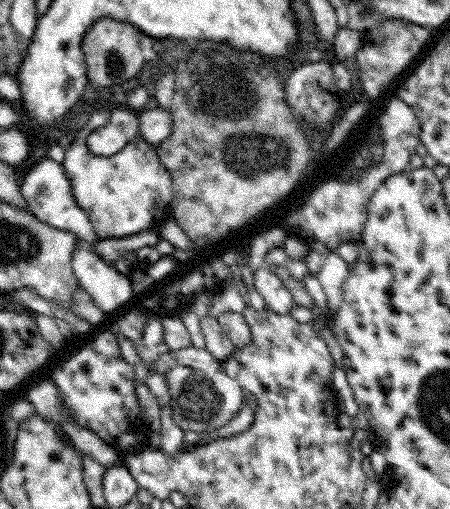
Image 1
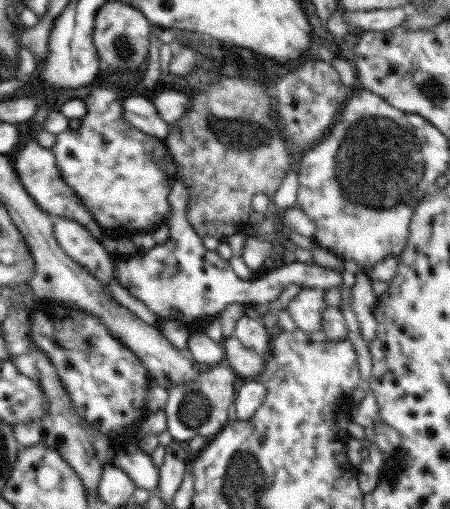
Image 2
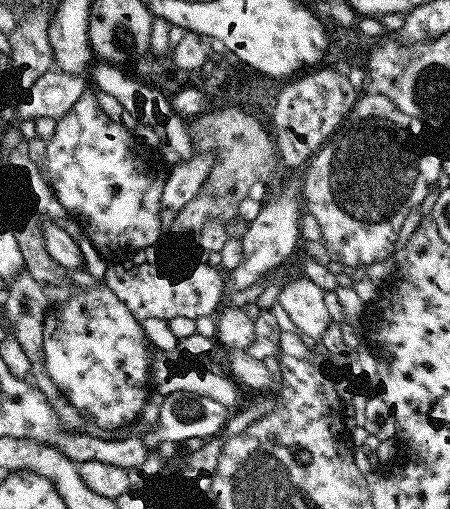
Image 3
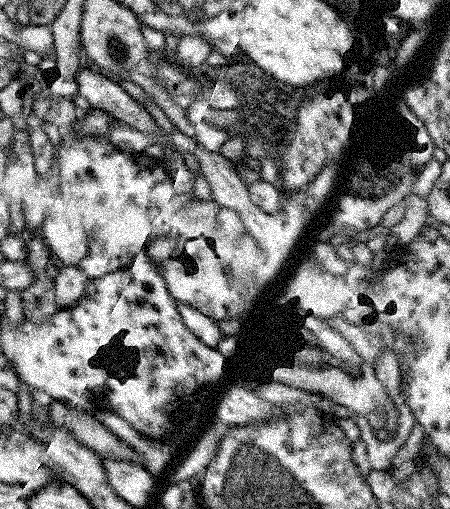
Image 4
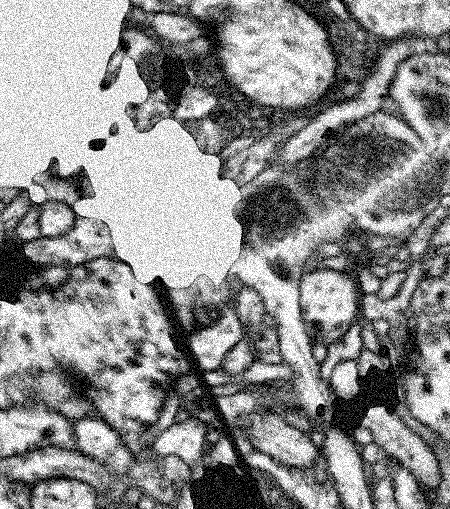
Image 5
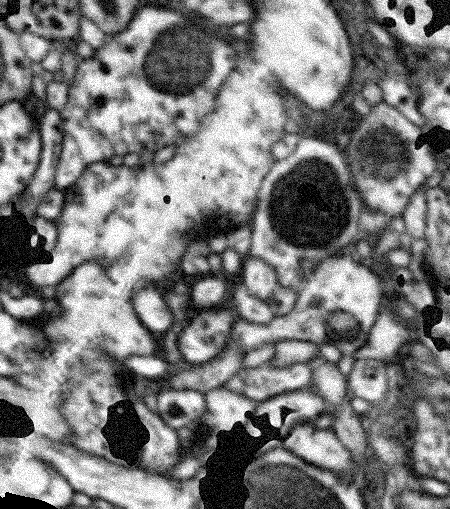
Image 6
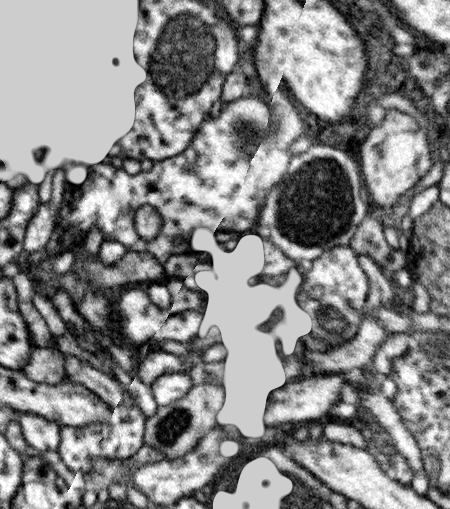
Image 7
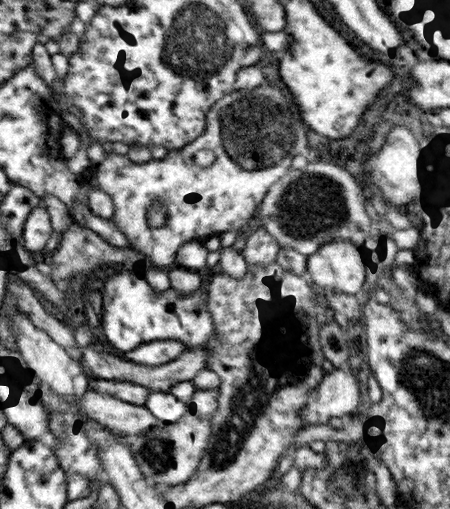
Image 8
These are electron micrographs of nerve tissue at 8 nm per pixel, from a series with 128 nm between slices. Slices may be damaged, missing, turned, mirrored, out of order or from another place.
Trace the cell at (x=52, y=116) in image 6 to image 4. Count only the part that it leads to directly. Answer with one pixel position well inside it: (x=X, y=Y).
(x=67, y=41)

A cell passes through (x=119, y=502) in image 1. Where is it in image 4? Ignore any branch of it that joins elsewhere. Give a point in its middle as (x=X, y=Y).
(x=134, y=483)

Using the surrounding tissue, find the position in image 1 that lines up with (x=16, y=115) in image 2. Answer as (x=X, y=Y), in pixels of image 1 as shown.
(x=11, y=122)

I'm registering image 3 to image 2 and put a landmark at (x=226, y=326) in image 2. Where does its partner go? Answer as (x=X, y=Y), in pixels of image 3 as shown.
(x=217, y=331)

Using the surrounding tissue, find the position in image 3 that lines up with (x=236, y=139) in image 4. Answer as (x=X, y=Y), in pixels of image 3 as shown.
(x=222, y=146)

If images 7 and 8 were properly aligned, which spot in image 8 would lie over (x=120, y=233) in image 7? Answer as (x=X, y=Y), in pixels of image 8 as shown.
(x=129, y=225)

